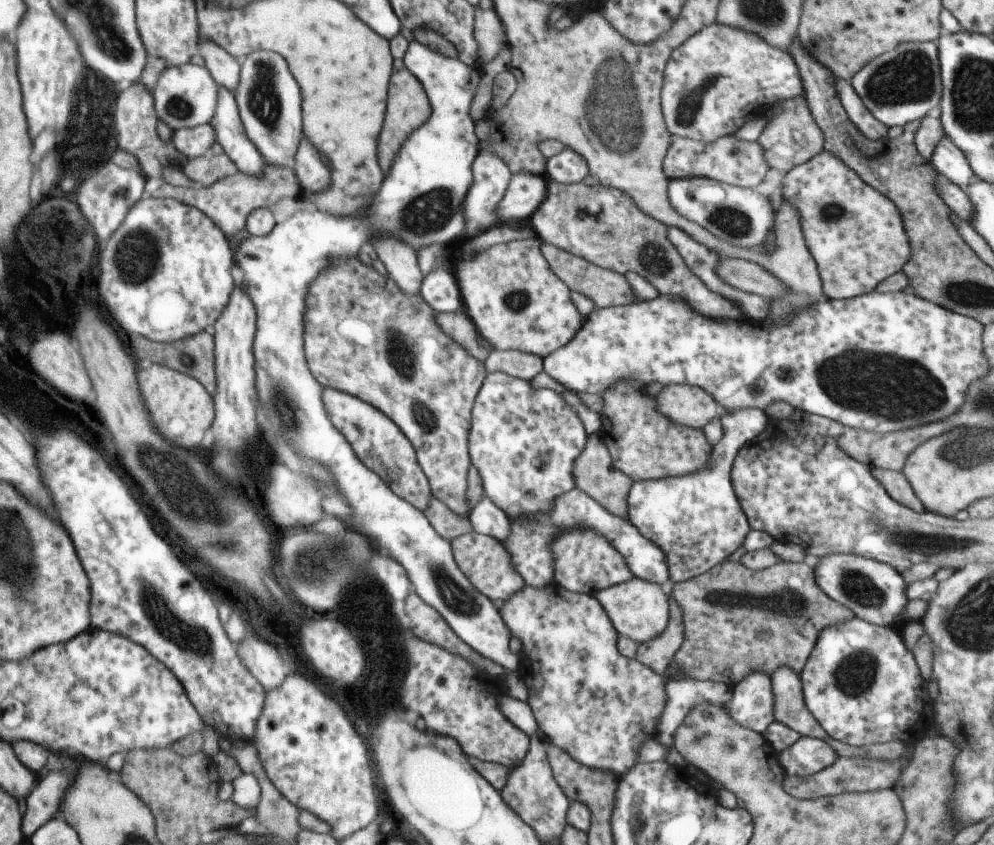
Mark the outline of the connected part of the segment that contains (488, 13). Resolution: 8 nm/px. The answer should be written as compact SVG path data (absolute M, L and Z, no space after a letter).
M478 5L474 8L473 34L478 44L477 62L484 67L486 62L491 62L503 47L507 47L504 28L493 8L481 9Z

